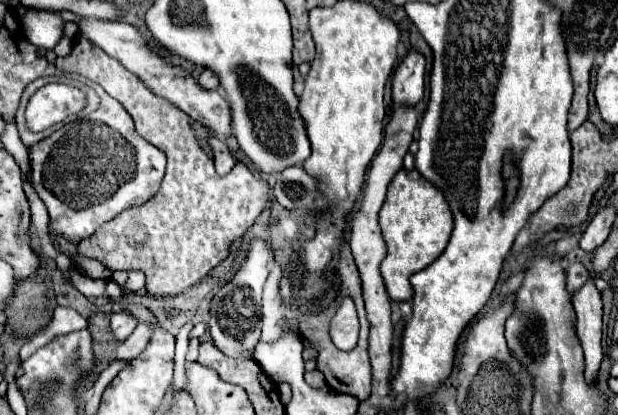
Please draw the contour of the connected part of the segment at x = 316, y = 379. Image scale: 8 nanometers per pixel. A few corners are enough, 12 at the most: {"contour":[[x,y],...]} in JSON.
{"contour":[[317,369],[305,371],[304,379],[313,388],[327,385]]}

